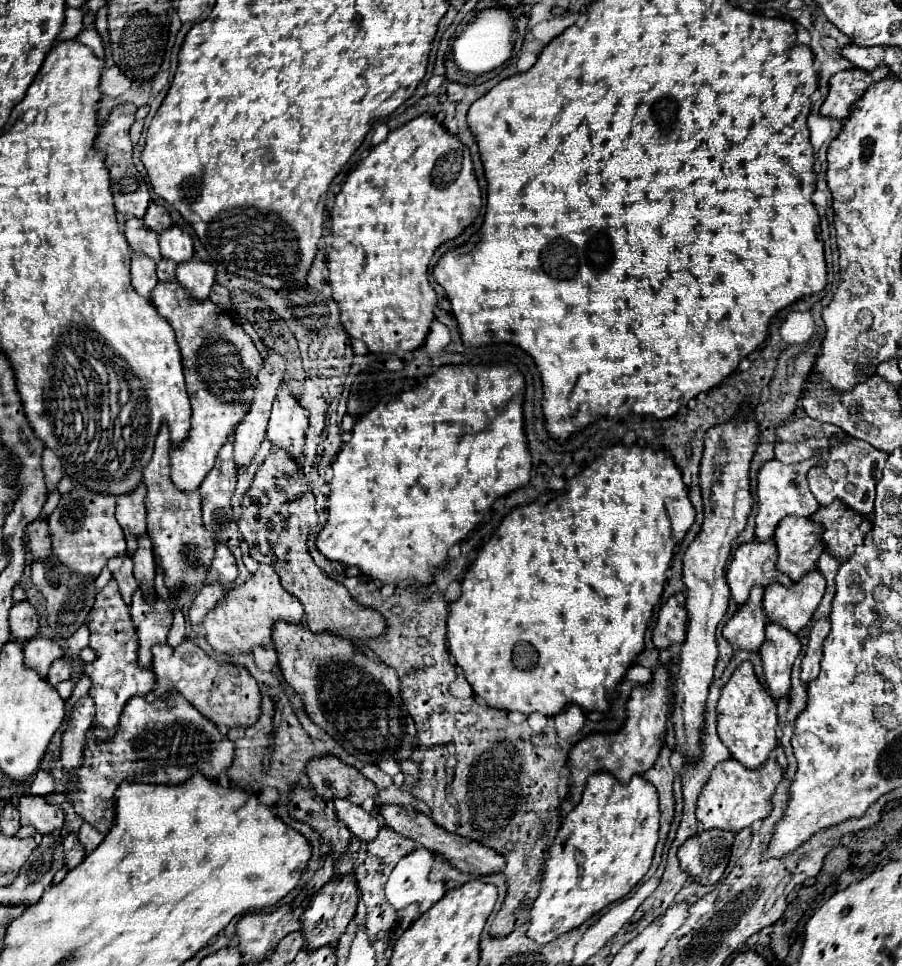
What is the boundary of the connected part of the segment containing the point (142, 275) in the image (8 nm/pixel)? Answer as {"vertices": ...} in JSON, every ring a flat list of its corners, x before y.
{"vertices":[[134,255,132,257,132,287,134,287,134,291,140,297,150,299,156,283,158,283,156,263,146,255]]}

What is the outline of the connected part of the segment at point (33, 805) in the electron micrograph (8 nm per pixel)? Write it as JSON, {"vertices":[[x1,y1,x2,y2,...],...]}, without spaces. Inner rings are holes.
{"vertices":[[28,791,22,793,18,811,20,811,22,827,32,825,42,835,54,833,64,825,64,813,60,805,48,805,44,797,30,797]]}

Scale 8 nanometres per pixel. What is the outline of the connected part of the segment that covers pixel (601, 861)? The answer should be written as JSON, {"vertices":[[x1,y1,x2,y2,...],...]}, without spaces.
{"vertices":[[594,773,592,777,588,777,580,803,568,813,550,847,540,895,530,909,528,937,536,943,548,943,568,929,582,925,602,907,626,897,650,869,654,847,658,843,658,819,660,811,656,789,652,789,652,785,642,779,642,775,632,777,630,783,620,783,610,773]]}

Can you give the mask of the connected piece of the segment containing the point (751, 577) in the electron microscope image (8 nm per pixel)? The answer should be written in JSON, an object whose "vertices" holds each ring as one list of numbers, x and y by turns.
{"vertices":[[754,541,754,543,740,545,736,549,726,579,730,585,732,599,738,605,744,605,748,601,750,589,756,585,768,587,772,583,782,583,782,585,792,583,784,573,780,573,774,567,776,557,778,555,776,555,774,541,766,541,766,543]]}

